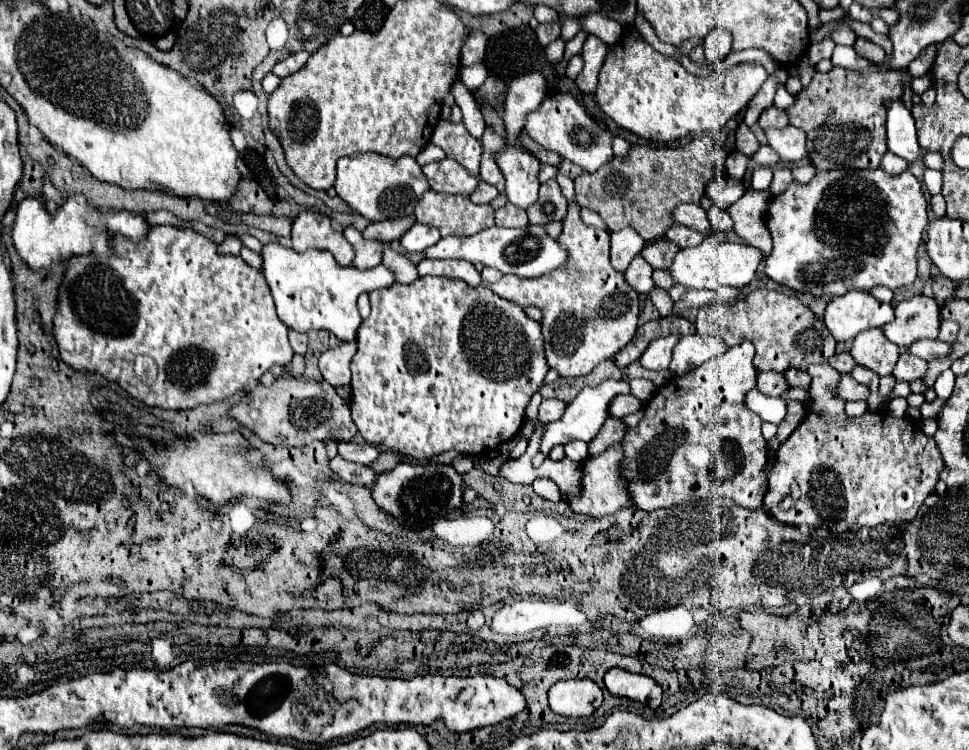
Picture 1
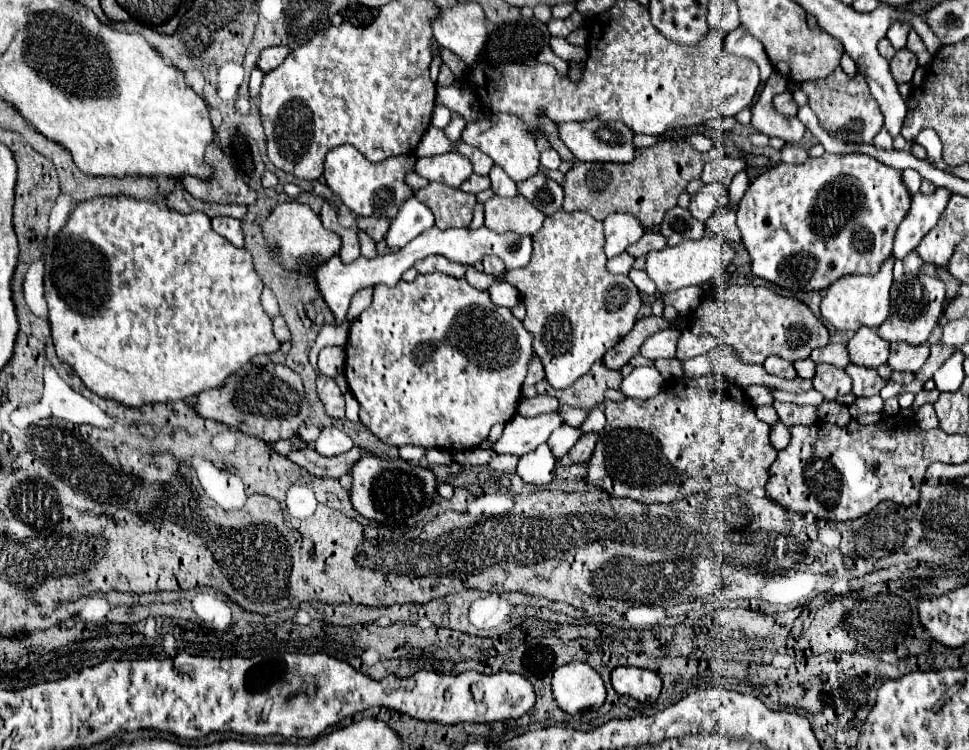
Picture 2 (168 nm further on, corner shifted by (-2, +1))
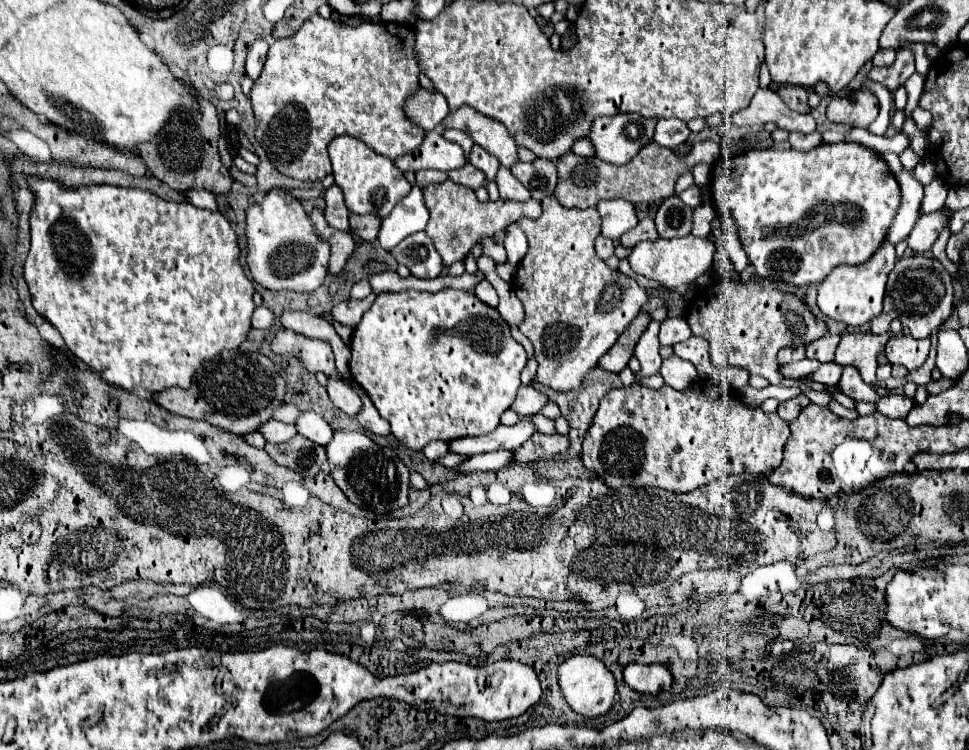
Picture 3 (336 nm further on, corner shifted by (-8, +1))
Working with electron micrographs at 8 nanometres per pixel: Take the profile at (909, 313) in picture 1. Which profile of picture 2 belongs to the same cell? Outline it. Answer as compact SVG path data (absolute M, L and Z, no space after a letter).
M919 274L907 282L895 282L891 288L891 316L879 326L877 334L887 342L907 342L907 344L925 344L931 336L931 330L937 326L937 320L945 304L945 284L927 274Z

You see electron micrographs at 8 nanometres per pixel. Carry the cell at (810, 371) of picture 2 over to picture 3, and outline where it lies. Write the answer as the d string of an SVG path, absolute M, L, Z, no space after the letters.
M805 358L805 360L801 360L801 362L785 364L785 366L781 368L781 372L783 372L785 378L805 378L805 376L809 376L809 372L813 372L813 368L819 368L819 366L821 366L821 364Z

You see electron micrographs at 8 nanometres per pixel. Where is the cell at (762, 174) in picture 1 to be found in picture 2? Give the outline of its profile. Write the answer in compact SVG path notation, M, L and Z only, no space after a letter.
M739 172L739 174L733 178L731 186L729 186L729 202L727 202L727 206L737 204L737 202L743 198L743 194L747 192L747 188L749 188L747 172Z

